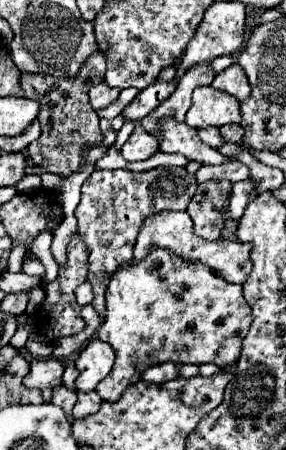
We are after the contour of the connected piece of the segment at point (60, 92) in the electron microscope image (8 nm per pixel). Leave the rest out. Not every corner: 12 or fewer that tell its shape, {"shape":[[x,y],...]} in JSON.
{"shape":[[100,50],[76,78],[24,76],[40,102],[36,166],[66,178],[104,140],[88,100],[104,82]]}

